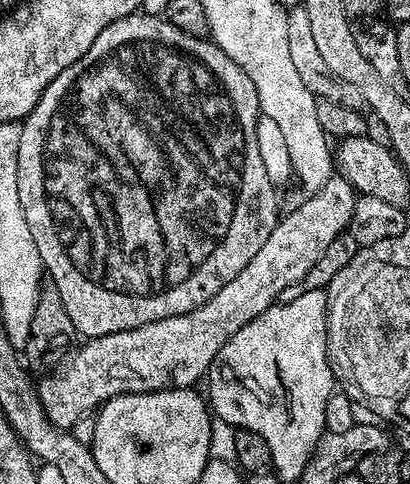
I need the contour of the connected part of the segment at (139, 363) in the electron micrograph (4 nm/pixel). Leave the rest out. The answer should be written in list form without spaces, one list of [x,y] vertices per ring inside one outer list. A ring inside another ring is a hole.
[[[339,174],[328,177],[322,184],[325,185],[315,189],[298,208],[291,209],[286,216],[284,213],[278,219],[275,230],[271,230],[259,254],[255,254],[255,258],[251,258],[251,262],[247,262],[247,266],[243,266],[243,270],[239,270],[239,274],[235,274],[235,278],[231,278],[231,282],[227,282],[227,286],[223,286],[219,294],[203,302],[201,308],[171,318],[159,318],[159,322],[147,322],[147,326],[139,326],[135,330],[123,330],[119,334],[103,334],[86,339],[85,345],[81,349],[78,347],[64,361],[65,372],[57,370],[52,374],[42,375],[36,385],[37,397],[41,399],[50,424],[54,428],[69,430],[77,419],[89,413],[96,413],[106,400],[116,396],[158,392],[164,388],[193,388],[196,380],[204,381],[219,350],[223,350],[229,339],[239,334],[239,330],[243,330],[243,326],[247,326],[251,318],[259,318],[263,310],[278,303],[287,286],[300,284],[307,270],[311,270],[311,266],[319,262],[323,250],[327,250],[327,246],[331,246],[331,242],[335,242],[335,238],[348,229],[358,193],[354,192]]]

